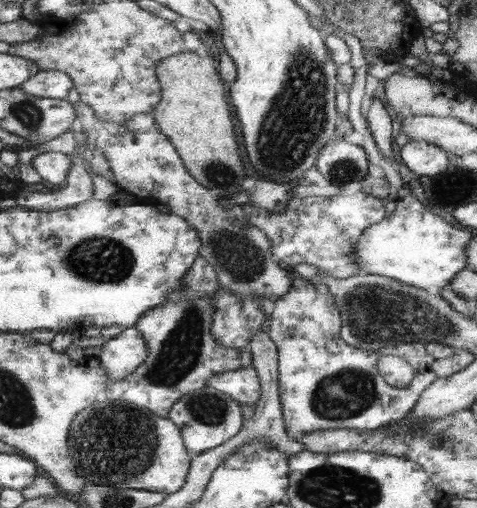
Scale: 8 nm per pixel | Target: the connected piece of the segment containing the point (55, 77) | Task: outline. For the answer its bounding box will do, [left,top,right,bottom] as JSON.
[20,70,75,99]

